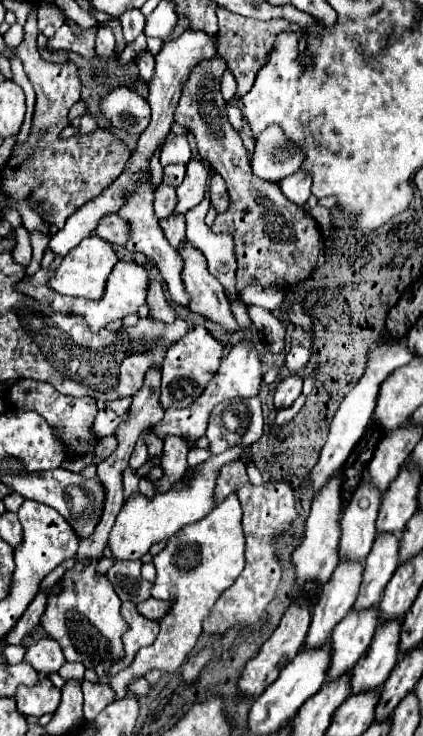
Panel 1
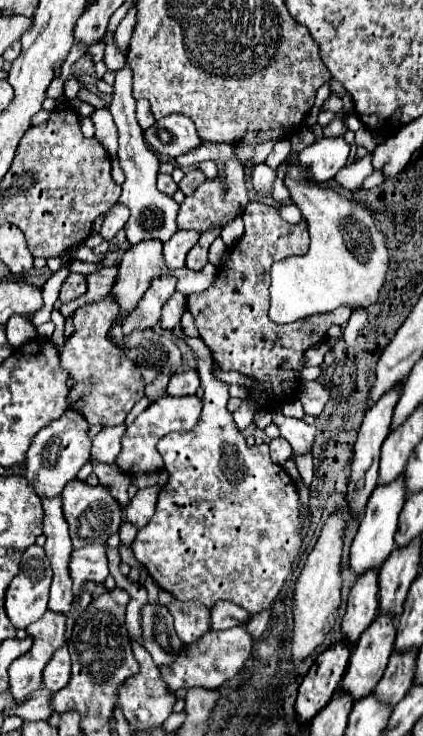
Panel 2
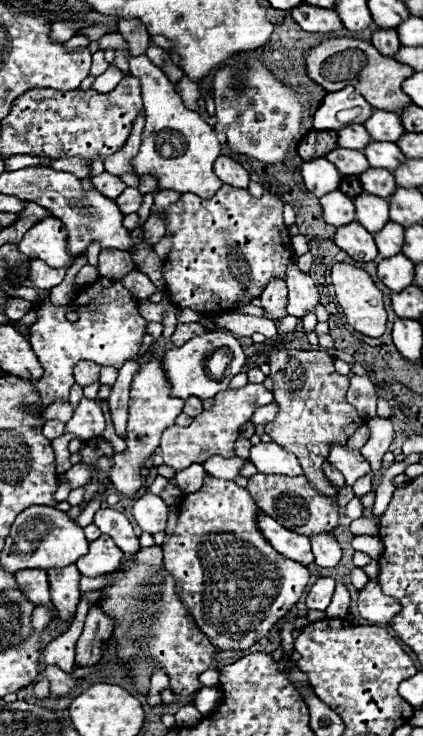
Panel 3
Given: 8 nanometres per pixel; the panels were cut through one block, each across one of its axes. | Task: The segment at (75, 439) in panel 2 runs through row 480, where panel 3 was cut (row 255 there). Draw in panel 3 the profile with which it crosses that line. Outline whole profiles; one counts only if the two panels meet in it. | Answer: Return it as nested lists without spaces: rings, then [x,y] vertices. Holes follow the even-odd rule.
[[[54,216],[42,218],[38,224],[34,224],[20,240],[18,250],[32,260],[44,260],[52,268],[72,264],[72,256],[66,254],[66,230]]]

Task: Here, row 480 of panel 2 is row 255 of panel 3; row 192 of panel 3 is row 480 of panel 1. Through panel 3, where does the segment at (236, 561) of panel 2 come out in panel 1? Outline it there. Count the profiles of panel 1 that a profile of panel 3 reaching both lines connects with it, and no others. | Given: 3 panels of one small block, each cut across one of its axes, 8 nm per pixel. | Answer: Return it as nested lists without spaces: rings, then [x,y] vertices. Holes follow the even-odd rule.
[[[244,460],[228,462],[220,468],[220,474],[216,478],[216,490],[214,490],[216,504],[220,504],[228,494],[238,496],[244,512],[242,526],[244,526],[244,536],[248,544],[246,566],[242,574],[236,578],[236,582],[228,590],[224,590],[224,594],[216,600],[216,606],[212,606],[212,614],[204,618],[204,632],[210,636],[220,636],[234,626],[247,627],[260,620],[266,606],[274,598],[282,578],[282,568],[276,556],[276,540],[288,534],[292,522],[298,518],[296,498],[292,488],[286,482],[274,482],[274,480],[268,480],[262,486],[254,486],[248,480]]]

